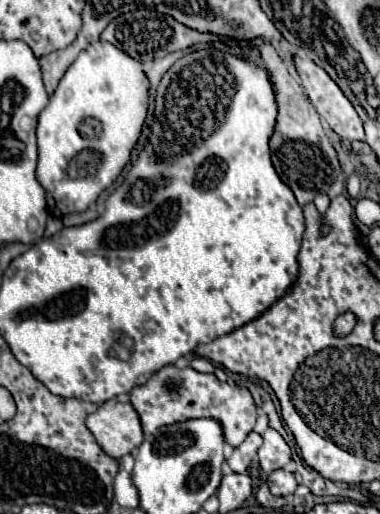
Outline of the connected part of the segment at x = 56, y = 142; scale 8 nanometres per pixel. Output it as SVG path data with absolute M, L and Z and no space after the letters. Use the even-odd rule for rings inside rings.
M93 43L71 63L37 121L37 179L61 215L85 211L117 179L141 135L147 101L149 81L141 63L111 43ZM83 151L99 157L81 157Z

